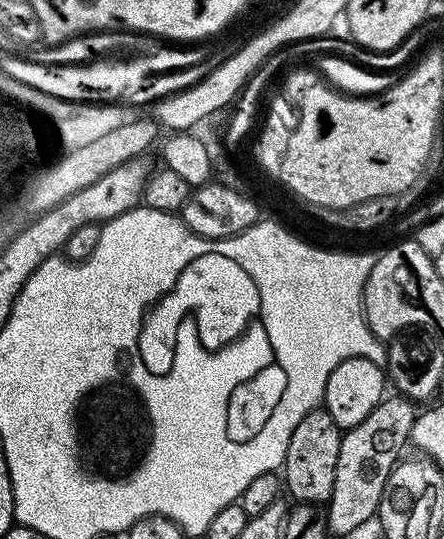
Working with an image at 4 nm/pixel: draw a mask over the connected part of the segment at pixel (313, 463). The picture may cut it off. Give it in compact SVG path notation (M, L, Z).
M324 407L312 409L303 419L299 419L299 427L295 427L291 443L287 443L283 466L283 485L287 493L294 497L294 502L321 507L331 499L342 432Z

